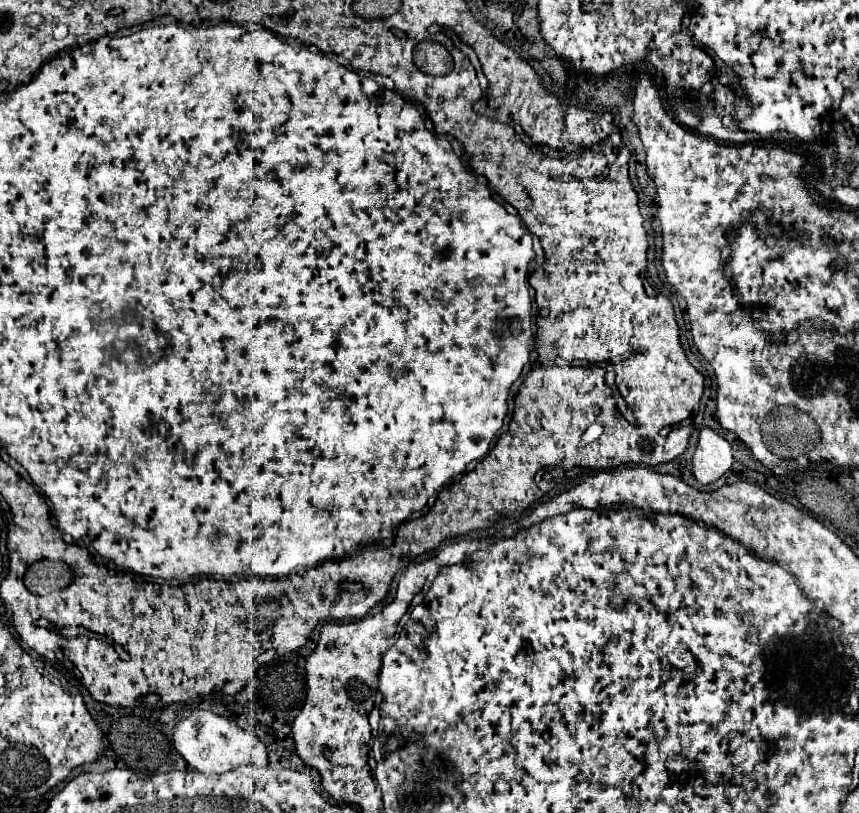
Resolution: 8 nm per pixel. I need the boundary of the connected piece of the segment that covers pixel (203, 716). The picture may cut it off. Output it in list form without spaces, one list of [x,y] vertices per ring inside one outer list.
[[[195,710],[187,718],[179,720],[173,728],[173,746],[199,772],[221,774],[243,764],[267,766],[267,752],[263,742],[259,742],[251,732],[239,728],[235,722],[209,710]]]

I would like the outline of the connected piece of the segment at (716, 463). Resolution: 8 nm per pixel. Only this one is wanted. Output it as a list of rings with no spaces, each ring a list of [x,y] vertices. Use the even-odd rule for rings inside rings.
[[[711,428],[699,432],[697,448],[693,454],[693,478],[699,484],[711,484],[721,478],[733,464],[731,444]]]

